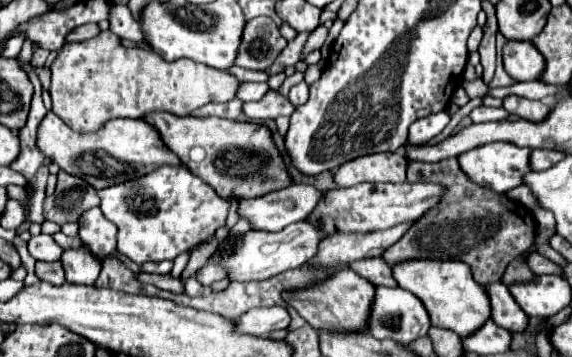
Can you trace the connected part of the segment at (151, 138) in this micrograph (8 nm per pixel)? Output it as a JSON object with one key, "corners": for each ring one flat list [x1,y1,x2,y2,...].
{"corners":[[49,111,39,125,35,145,39,145,39,151,57,163,61,171,83,177,97,191,125,183,127,179,143,177,163,163,181,165,179,157,165,147,159,133,141,119,115,119,107,121,99,133,75,133,53,111]]}

